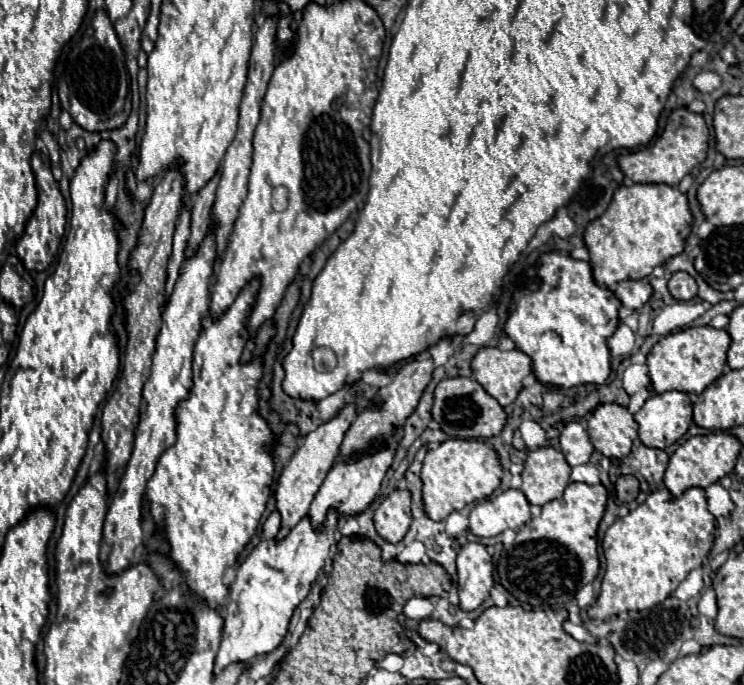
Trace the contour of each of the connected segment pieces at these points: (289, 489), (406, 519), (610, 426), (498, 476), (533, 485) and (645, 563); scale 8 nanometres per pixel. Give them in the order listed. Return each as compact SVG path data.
M352 404L344 406L336 418L332 418L326 424L320 424L314 432L310 432L300 442L300 448L292 456L290 464L282 470L282 474L278 478L278 488L276 488L276 510L280 512L280 518L282 518L276 542L284 540L288 530L292 530L302 518L308 516L308 508L310 508L320 484L324 482L328 470L334 466L334 462L336 462L336 458L340 454L340 444L344 440L344 434L348 432L348 428L354 422L354 418L356 418L354 406Z
M394 490L376 510L374 524L378 534L398 544L412 524L412 512L410 512L410 492L408 490Z
M600 404L588 418L592 446L608 458L624 458L638 438L638 422L620 404Z
M450 438L442 442L436 450L428 450L422 464L422 498L426 514L442 522L454 510L462 510L472 502L480 502L494 494L502 480L502 466L496 450L482 440L462 440Z
M542 446L528 452L520 490L530 504L544 506L564 494L564 488L570 484L570 474L572 468L564 454L558 448Z
M666 488L652 492L636 510L630 510L628 516L618 518L606 532L602 540L604 556L606 556L606 574L602 578L602 592L598 600L590 606L588 616L608 620L614 614L630 612L630 610L648 610L664 598L668 598L680 582L694 570L702 568L714 544L716 518L708 512L704 488L688 488L680 498L674 498Z

